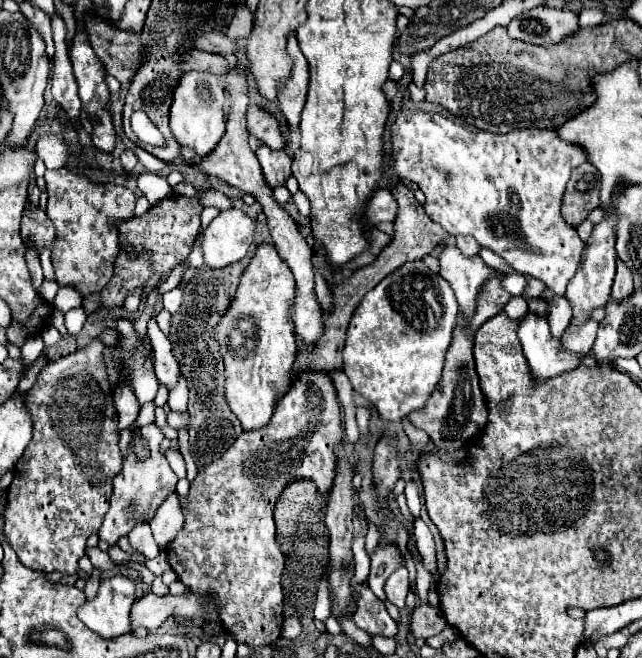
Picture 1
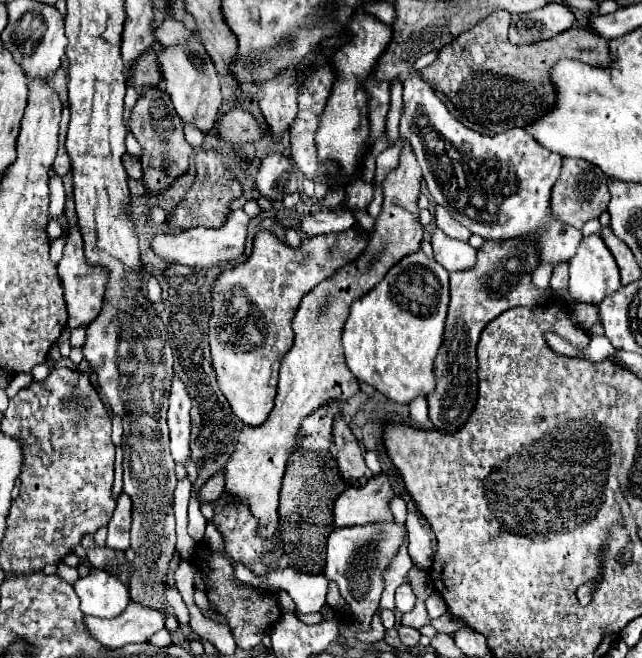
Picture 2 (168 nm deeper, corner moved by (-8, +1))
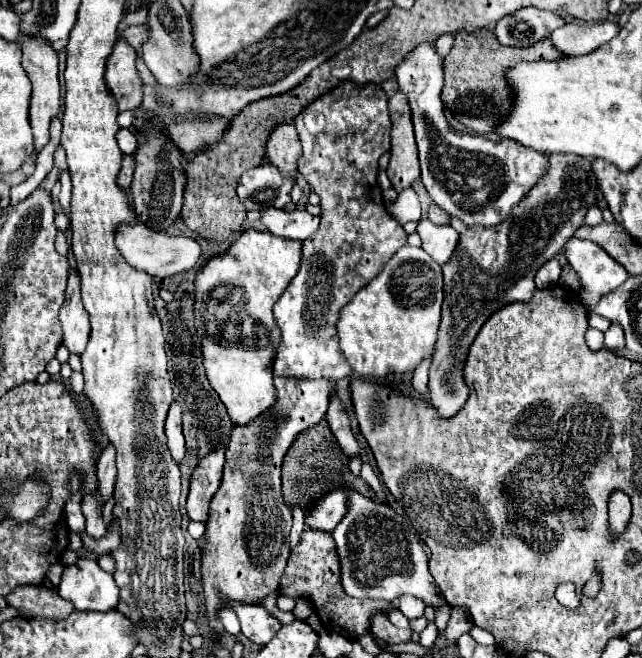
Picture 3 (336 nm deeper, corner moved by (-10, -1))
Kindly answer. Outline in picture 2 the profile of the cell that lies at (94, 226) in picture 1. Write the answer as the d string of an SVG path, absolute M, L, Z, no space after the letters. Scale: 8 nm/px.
M73 196L67 198L67 204L65 204L65 216L71 218L71 232L67 236L67 244L65 244L65 250L63 250L63 258L59 262L59 278L61 278L61 284L63 284L63 290L65 290L65 302L67 302L67 312L69 312L69 320L67 320L67 326L73 330L73 328L79 328L79 326L87 326L91 324L101 306L103 306L103 294L105 294L105 284L107 284L107 274L103 268L97 268L97 266L89 266L85 256L83 256L83 238L77 230L77 222L75 222L75 210L73 210Z

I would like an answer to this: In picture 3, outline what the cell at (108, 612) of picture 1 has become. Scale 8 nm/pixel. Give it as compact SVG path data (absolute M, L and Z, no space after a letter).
M79 558L73 566L67 566L57 590L63 598L71 600L77 610L109 612L119 604L115 578L89 558Z

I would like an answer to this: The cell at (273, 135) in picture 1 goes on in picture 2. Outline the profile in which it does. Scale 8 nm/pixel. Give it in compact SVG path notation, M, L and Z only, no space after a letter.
M233 108L217 118L217 134L221 140L231 144L247 144L257 142L263 130L247 110Z

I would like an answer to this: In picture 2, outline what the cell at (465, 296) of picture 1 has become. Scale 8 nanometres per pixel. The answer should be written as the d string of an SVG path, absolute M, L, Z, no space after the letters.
M435 228L431 234L431 246L433 246L435 260L439 264L443 264L443 268L449 272L465 270L465 268L471 268L475 264L477 250L473 246L469 246L467 242L449 238L439 228Z

